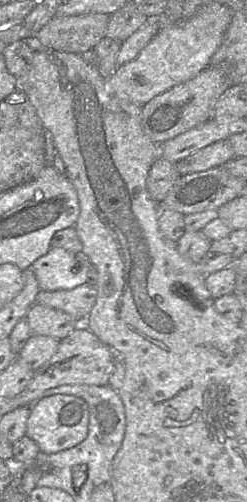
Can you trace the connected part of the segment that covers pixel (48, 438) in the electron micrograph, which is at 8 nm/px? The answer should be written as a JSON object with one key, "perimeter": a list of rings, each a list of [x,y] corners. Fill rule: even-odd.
{"perimeter":[[[55,394],[37,400],[27,420],[26,436],[37,443],[40,452],[54,454],[81,443],[88,434],[89,408],[87,403],[73,395]]]}

